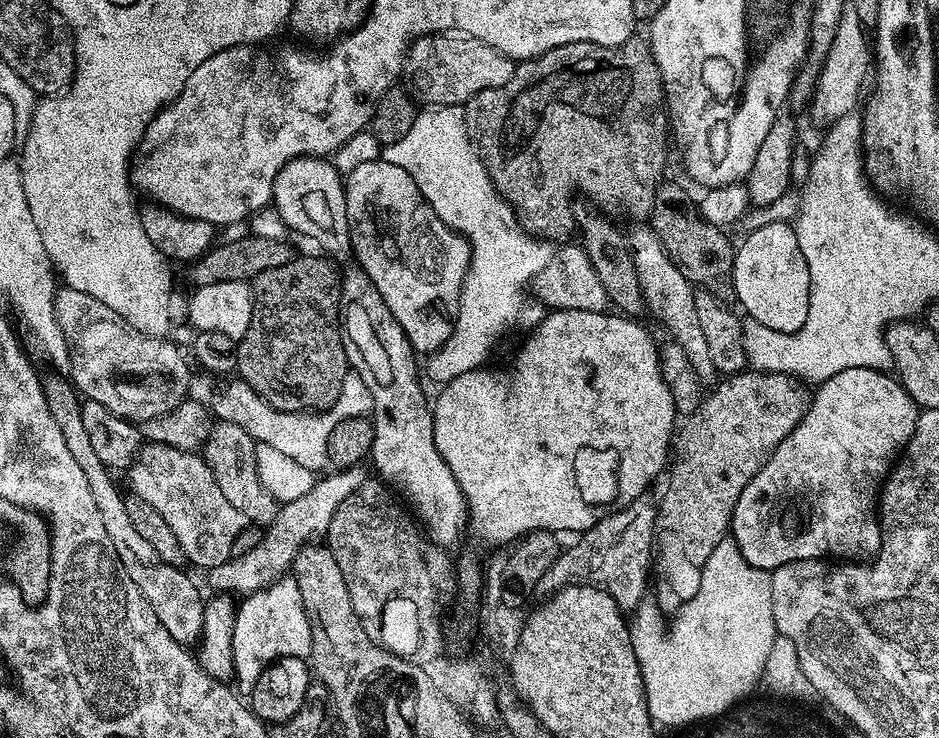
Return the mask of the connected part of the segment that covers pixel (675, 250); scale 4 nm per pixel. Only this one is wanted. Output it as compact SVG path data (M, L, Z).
M661 183L656 190L656 203L650 209L650 226L654 234L662 242L666 254L676 261L678 270L688 278L694 286L709 292L721 302L733 299L732 271L736 248L728 241L728 232L705 224L703 215L688 201L688 192L680 184Z

